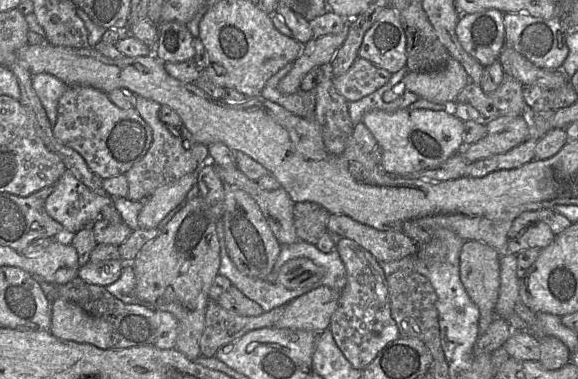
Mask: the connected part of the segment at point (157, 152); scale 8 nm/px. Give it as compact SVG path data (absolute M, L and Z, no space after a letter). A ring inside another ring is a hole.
M136 96L136 110L152 130L152 143L145 156L124 173L129 186L127 198L132 201L144 201L157 188L172 183L189 173L197 172L202 165L195 159L192 152L184 147L179 128L169 127L160 120L160 108L159 103Z

